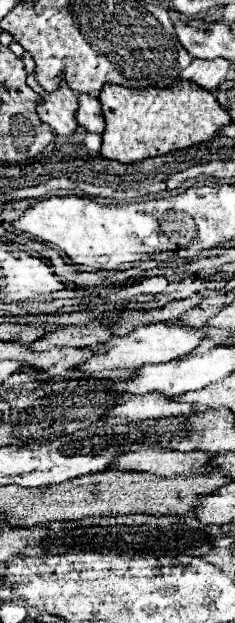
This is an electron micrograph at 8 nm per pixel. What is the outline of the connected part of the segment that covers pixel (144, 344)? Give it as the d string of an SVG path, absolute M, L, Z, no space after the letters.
M154 323L148 327L138 327L126 337L110 339L92 347L94 357L80 365L82 371L94 373L104 369L140 369L150 363L164 363L176 357L184 357L194 351L206 339L206 327L186 327L180 323Z

